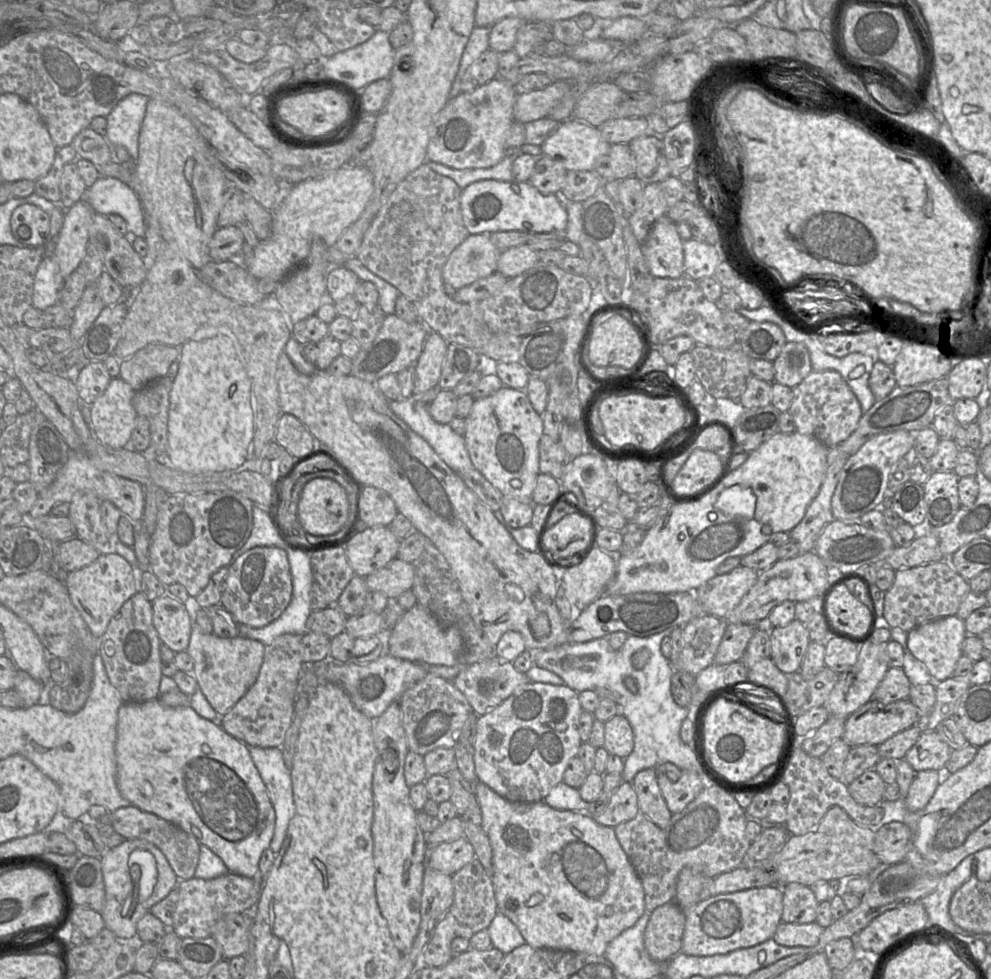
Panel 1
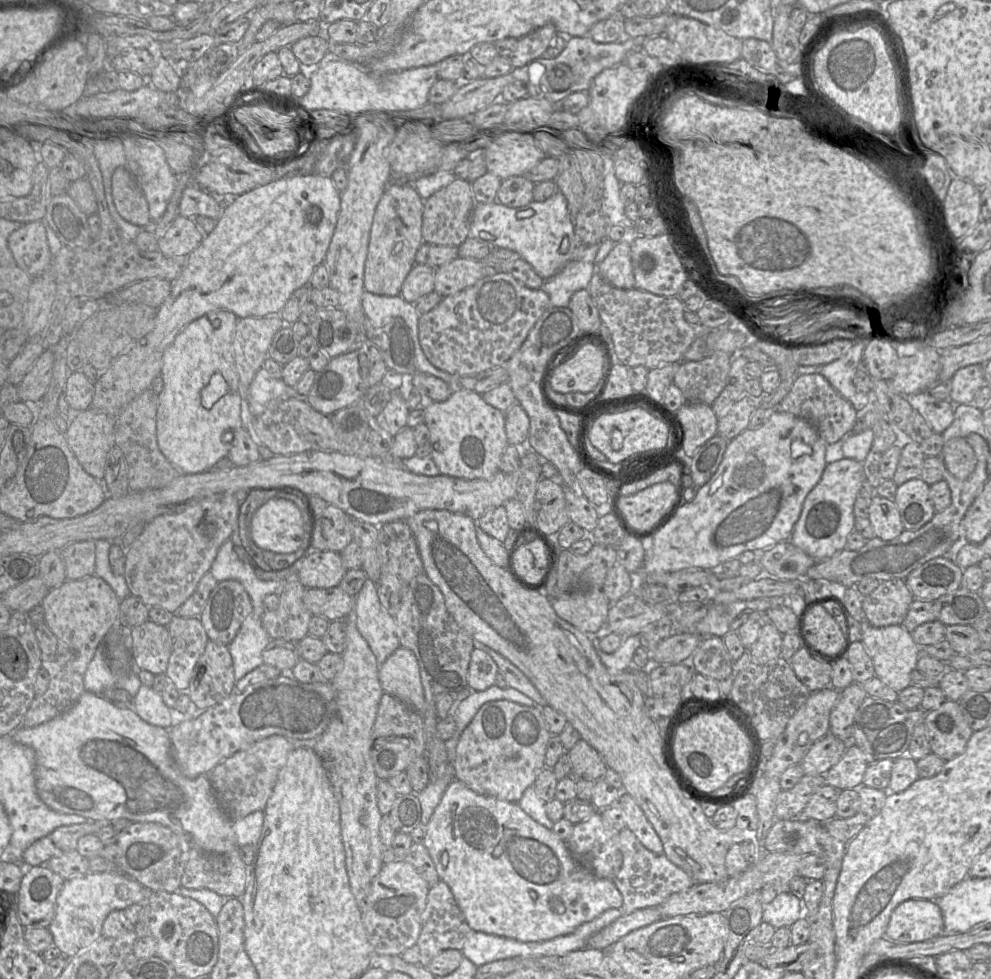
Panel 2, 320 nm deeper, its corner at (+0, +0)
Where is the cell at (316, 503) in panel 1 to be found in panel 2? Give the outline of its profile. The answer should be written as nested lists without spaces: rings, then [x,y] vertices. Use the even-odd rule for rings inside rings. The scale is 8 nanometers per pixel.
[[[275,498],[262,505],[251,520],[251,538],[263,551],[288,554],[298,550],[306,537],[307,516],[292,499]]]

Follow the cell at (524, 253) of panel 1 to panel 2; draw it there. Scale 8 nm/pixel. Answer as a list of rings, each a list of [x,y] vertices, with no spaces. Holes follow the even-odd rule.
[[[458,257],[436,268],[434,291],[443,297],[452,295],[474,285],[485,276],[481,261]]]

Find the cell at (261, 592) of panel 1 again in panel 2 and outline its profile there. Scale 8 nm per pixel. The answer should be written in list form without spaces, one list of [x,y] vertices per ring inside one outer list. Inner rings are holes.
[[[226,580],[213,589],[199,619],[209,640],[229,646],[252,611],[244,586],[239,581]]]

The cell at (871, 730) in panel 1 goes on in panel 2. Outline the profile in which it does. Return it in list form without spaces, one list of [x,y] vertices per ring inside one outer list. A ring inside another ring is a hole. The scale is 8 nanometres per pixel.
[[[828,733],[811,746],[799,765],[804,775],[824,775],[839,762],[846,748],[844,741]]]

